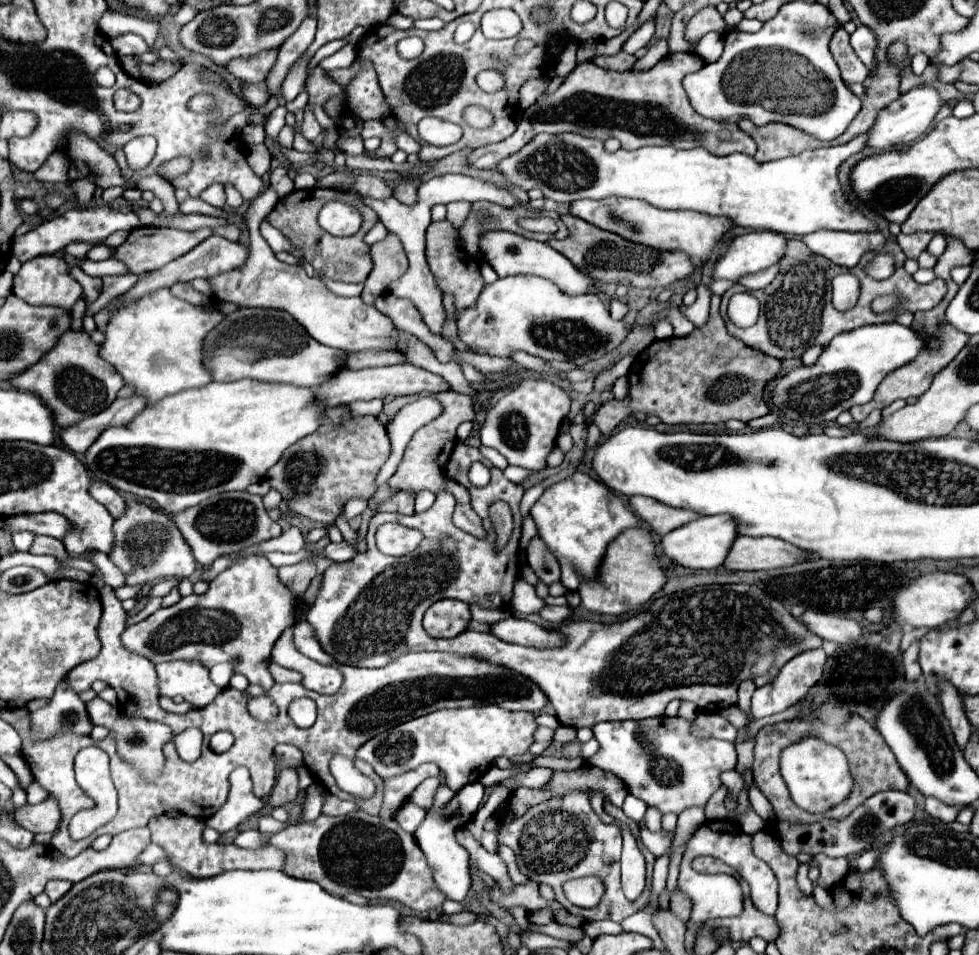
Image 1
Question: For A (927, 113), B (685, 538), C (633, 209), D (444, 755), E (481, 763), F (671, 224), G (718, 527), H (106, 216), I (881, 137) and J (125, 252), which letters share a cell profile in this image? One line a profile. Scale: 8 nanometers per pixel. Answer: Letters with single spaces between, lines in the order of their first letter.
A I
B G
C F
D E
H
J

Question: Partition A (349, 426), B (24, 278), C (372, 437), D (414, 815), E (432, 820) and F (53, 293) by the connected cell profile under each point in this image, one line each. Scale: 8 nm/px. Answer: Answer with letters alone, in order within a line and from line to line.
A C
B F
D
E

